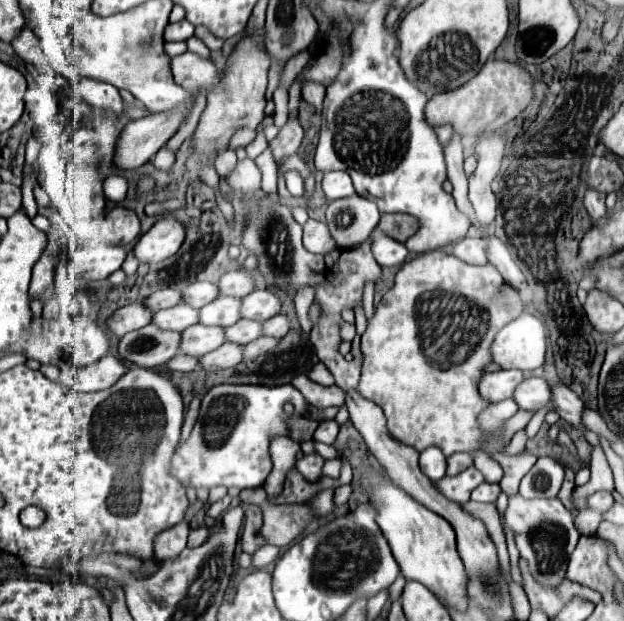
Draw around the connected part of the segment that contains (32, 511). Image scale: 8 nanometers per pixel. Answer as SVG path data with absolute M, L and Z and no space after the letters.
M27 507L23 513L21 513L21 523L27 525L27 527L37 527L45 521L45 513L37 507Z

